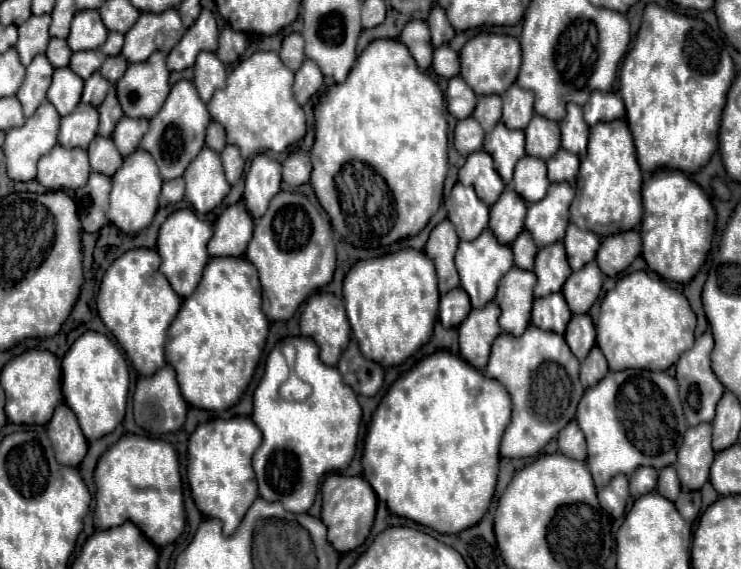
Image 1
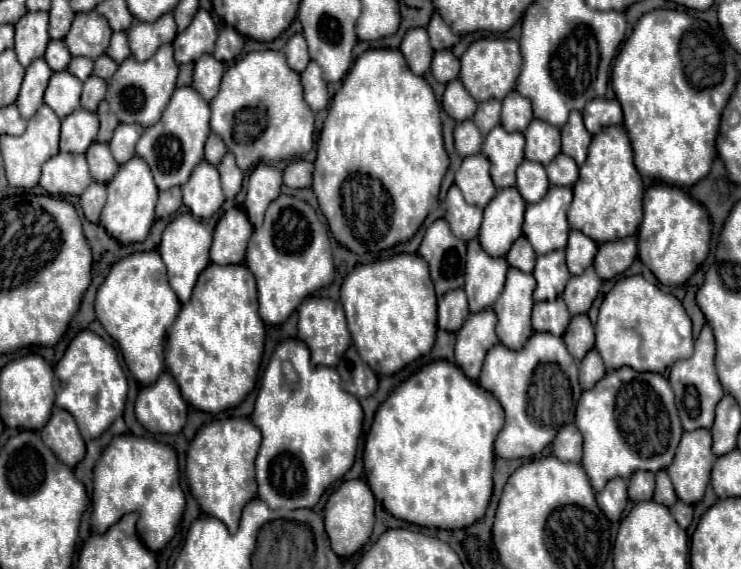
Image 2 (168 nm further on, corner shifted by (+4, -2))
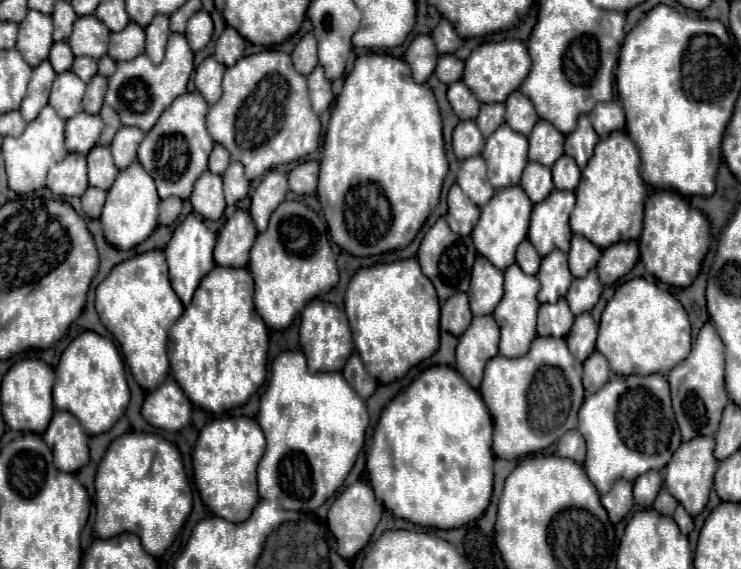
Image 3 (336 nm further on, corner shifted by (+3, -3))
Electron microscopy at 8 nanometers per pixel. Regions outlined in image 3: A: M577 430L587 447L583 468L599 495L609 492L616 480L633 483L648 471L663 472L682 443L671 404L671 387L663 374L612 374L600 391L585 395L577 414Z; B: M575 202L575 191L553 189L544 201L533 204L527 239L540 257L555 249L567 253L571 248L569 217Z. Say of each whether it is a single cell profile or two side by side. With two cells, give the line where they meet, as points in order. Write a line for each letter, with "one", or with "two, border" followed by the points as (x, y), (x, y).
A: one
B: one

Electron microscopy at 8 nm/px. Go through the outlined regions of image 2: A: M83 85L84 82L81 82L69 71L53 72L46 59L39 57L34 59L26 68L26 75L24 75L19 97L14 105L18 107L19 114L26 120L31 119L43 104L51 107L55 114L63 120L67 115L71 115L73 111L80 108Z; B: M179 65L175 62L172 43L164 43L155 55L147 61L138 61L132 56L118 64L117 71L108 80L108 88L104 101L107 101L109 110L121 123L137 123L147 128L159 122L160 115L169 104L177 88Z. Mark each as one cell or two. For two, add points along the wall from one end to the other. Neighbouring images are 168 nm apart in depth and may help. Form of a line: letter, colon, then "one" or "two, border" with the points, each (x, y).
A: two, border (54, 72), (50, 76), (43, 94), (44, 103)
B: one

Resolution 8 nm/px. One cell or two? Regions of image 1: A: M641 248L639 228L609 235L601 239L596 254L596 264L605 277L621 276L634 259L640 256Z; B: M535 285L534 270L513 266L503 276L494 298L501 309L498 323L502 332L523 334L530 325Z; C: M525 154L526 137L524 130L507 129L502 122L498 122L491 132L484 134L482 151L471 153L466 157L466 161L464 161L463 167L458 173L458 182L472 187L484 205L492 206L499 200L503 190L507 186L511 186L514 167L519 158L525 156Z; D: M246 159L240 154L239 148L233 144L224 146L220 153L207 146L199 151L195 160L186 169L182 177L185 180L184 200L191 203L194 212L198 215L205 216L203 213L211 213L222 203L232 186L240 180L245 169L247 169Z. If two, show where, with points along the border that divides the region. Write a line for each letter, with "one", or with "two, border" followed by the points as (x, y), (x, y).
A: one
B: one
C: two, border (482, 150), (484, 149), (490, 155), (494, 169), (507, 185)
D: two, border (220, 153), (219, 158), (224, 176), (231, 186)

